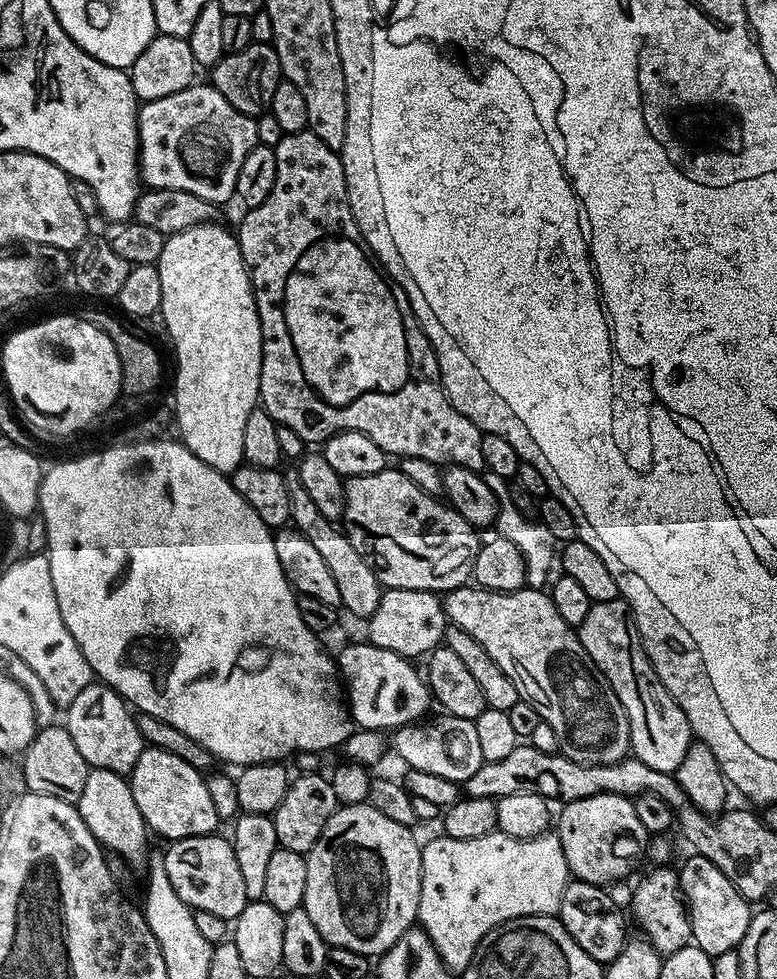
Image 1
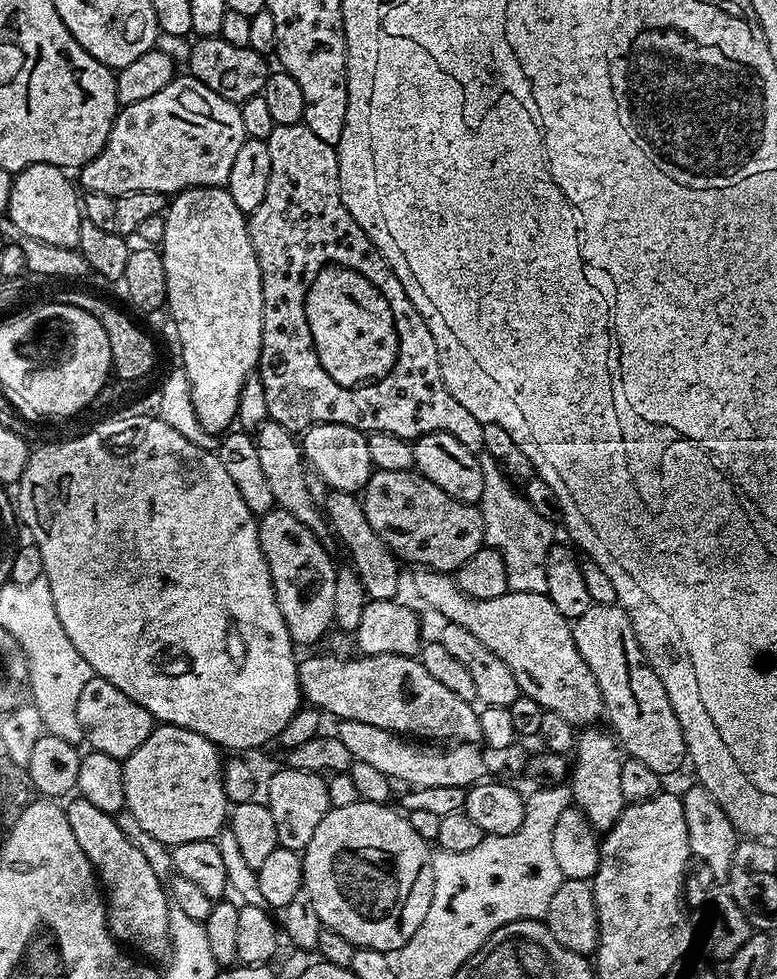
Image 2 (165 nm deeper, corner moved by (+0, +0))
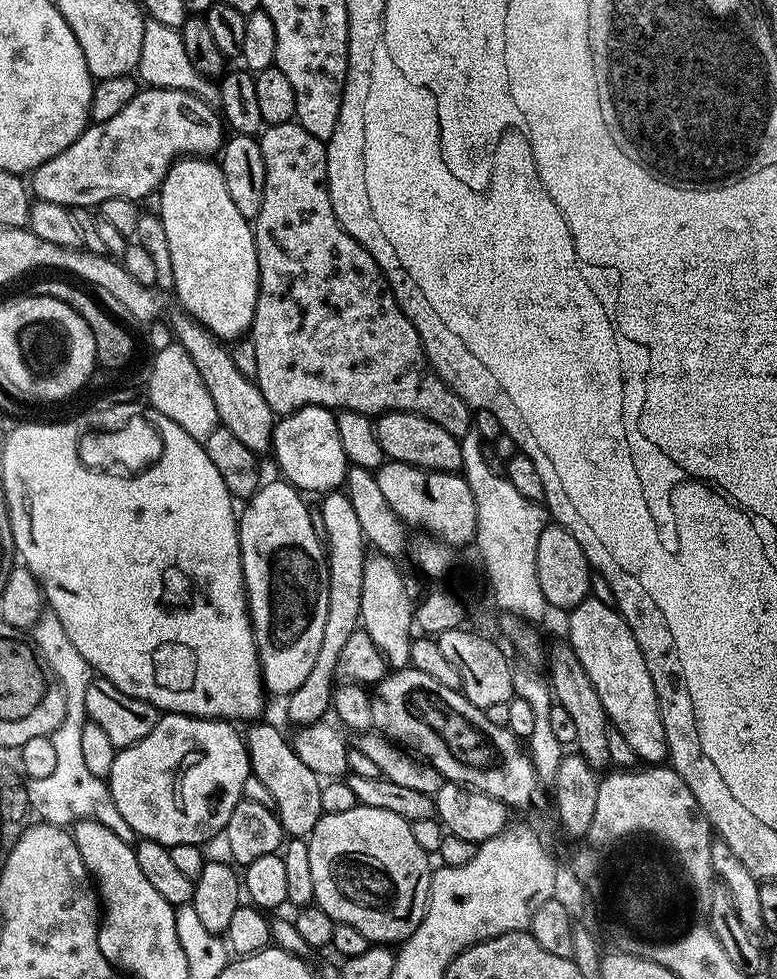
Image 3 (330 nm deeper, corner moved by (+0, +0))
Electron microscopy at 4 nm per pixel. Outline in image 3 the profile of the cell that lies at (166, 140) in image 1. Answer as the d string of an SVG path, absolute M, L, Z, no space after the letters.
M148 86L137 91L130 106L114 114L110 122L89 123L83 134L70 146L66 146L62 154L54 154L54 158L42 162L42 166L34 169L30 174L30 192L36 200L61 204L69 210L92 207L95 209L110 198L140 202L143 201L143 196L148 196L151 192L153 195L159 189L164 182L164 176L175 161L189 156L211 157L221 151L225 139L226 125L221 113L203 97L182 89Z

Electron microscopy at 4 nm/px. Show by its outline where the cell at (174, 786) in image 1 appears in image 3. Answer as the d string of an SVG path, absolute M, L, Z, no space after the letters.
M164 714L161 715L159 722L154 726L154 730L150 730L150 734L146 734L146 738L142 738L137 744L132 744L128 748L121 748L117 751L114 766L106 777L106 783L110 794L114 798L114 806L118 806L118 814L122 814L122 818L126 818L126 826L130 826L133 834L165 846L174 844L199 844L204 846L207 845L207 840L212 840L215 836L219 837L223 833L226 822L230 822L230 814L234 814L234 806L238 806L238 802L243 797L246 778L252 770L252 764L248 760L248 746L245 737L242 735L241 729L239 732L236 728L239 727L227 720L217 720L203 716Z

